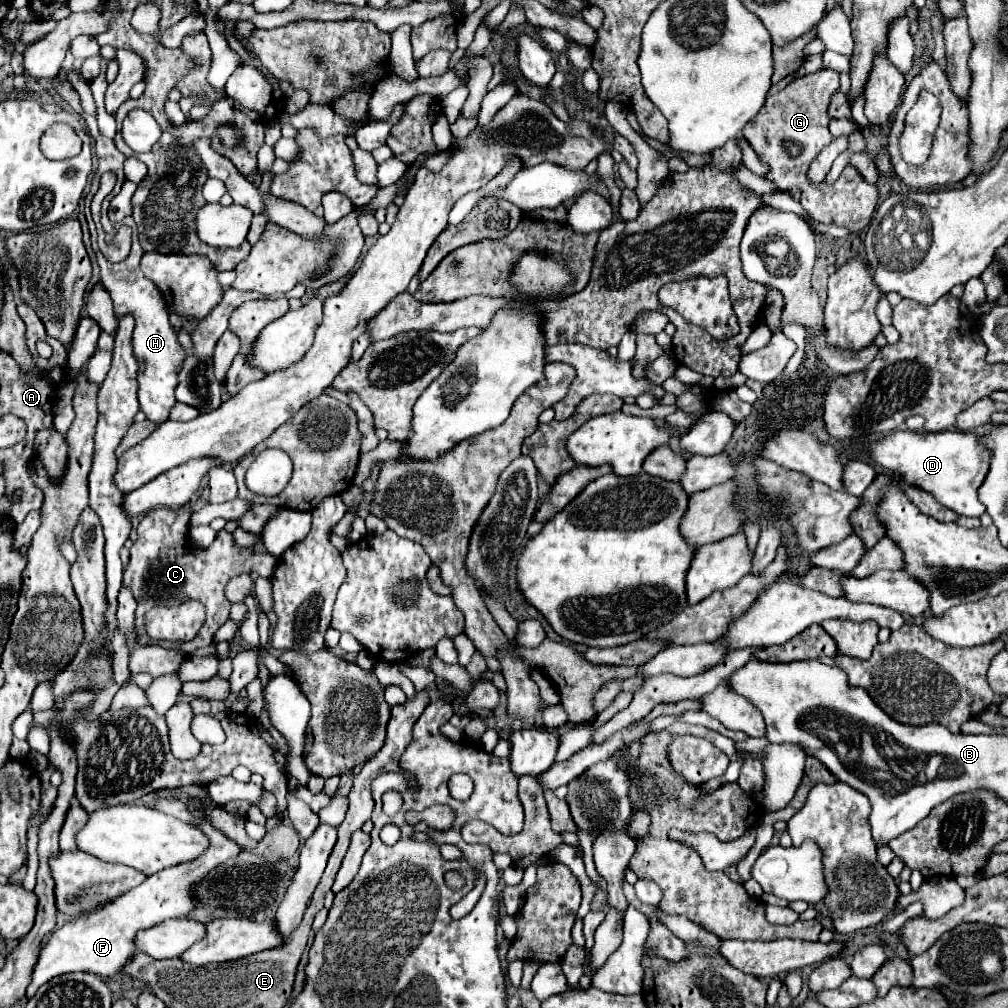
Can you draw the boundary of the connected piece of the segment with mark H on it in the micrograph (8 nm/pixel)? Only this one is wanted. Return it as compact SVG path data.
M90 222L90 232L92 232L92 246L94 246L98 266L102 272L102 286L108 290L114 302L116 316L120 318L122 314L130 312L136 318L132 344L134 344L134 354L140 364L140 370L138 370L140 410L146 414L150 422L158 426L170 418L170 410L176 404L176 398L174 398L176 372L180 372L180 364L184 364L184 348L180 346L176 332L172 330L168 322L168 310L166 310L164 296L160 294L156 284L152 284L152 280L148 280L140 270L140 256L144 254L144 250L140 248L138 240L132 240L132 250L124 262L112 264L102 256L102 252L96 246L96 230L92 222Z

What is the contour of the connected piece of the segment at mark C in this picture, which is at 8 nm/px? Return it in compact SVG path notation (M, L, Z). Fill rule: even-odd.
M184 506L180 510L168 510L168 508L158 508L148 512L148 516L144 516L138 524L138 540L132 544L130 548L130 562L124 568L124 586L134 594L138 608L136 608L136 630L142 642L148 642L148 636L144 632L144 614L148 612L148 608L154 608L156 604L180 604L184 600L200 600L206 608L206 622L202 624L200 632L196 634L194 640L180 644L184 650L198 650L198 648L206 648L212 644L212 636L214 632L230 618L230 602L224 598L224 586L230 578L238 576L238 574L250 574L254 570L260 568L260 576L262 578L272 578L272 572L276 568L276 558L264 552L252 552L248 548L240 548L234 542L234 536L226 530L220 530L216 534L216 540L208 546L208 548L194 548L188 542L188 520L190 520L190 506Z

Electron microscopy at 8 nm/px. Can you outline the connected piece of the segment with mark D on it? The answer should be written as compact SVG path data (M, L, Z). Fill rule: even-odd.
M896 430L872 444L874 464L882 466L888 474L900 474L904 482L934 494L934 498L942 506L970 518L980 518L984 514L984 506L978 500L978 488L988 474L990 458L992 452L988 452L980 442L980 434L964 430L944 430L928 434Z

